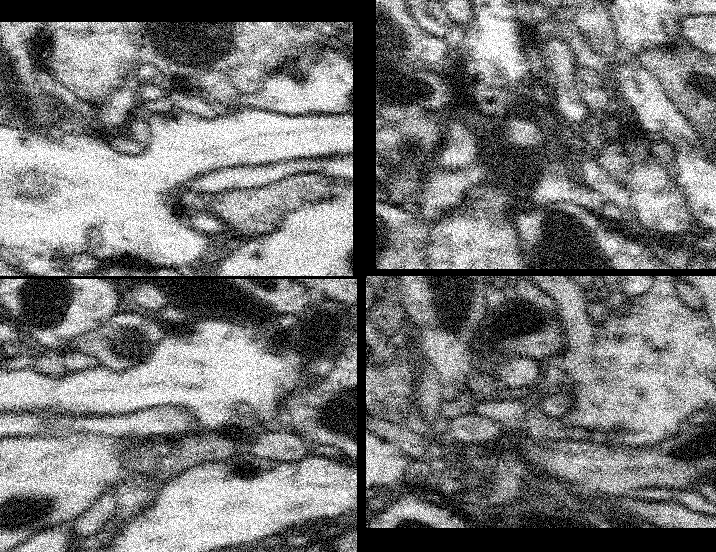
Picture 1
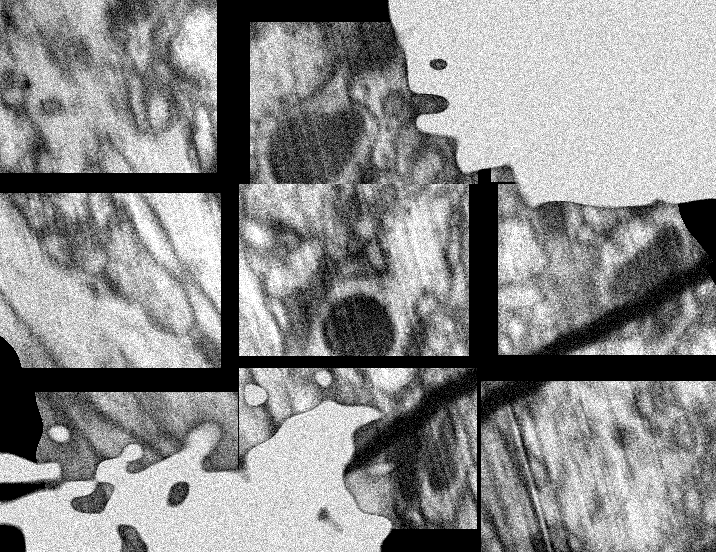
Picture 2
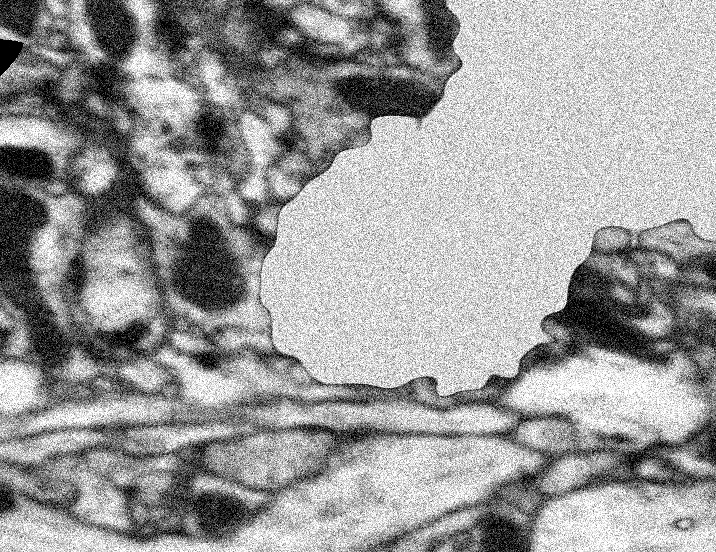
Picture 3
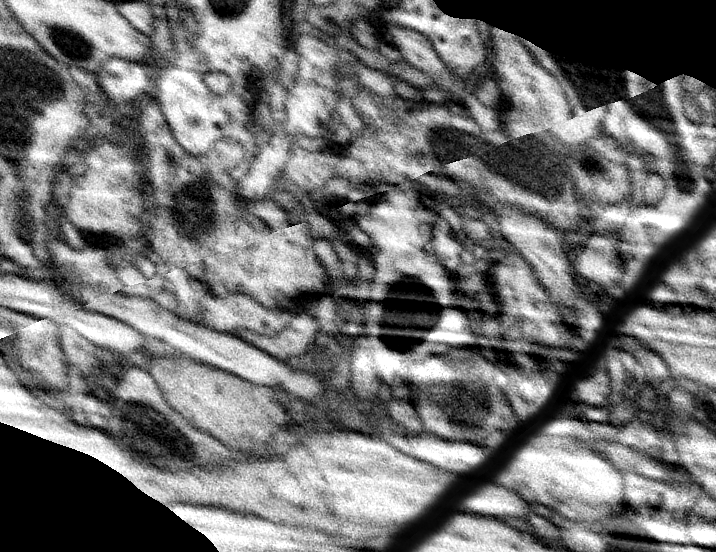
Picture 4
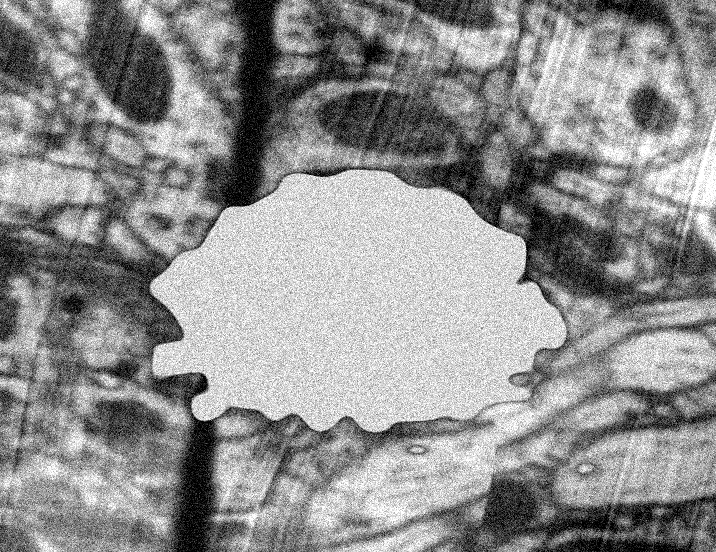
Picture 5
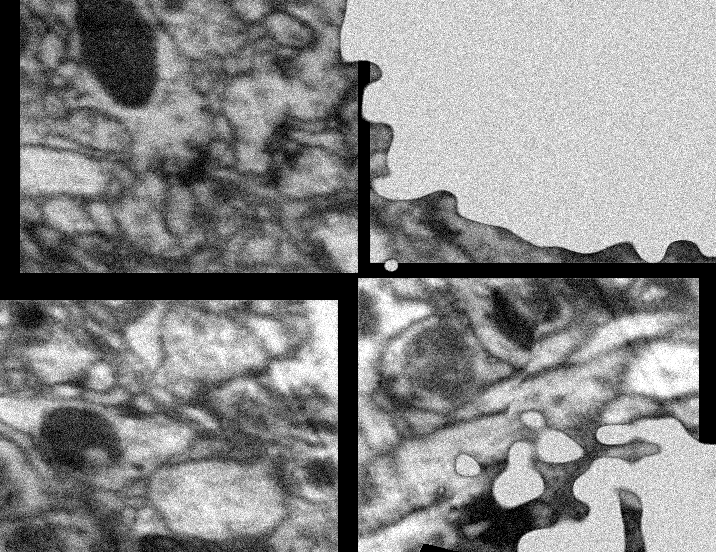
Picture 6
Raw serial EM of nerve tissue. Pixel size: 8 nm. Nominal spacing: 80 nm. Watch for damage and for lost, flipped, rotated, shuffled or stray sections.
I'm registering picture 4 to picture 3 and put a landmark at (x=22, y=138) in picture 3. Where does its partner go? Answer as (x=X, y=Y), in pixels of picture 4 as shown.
(x=74, y=16)

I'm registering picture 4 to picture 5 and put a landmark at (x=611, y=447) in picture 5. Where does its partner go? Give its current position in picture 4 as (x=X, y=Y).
(x=490, y=538)

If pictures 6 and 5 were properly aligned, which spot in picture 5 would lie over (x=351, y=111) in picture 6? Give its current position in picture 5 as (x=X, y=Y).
(x=297, y=117)

